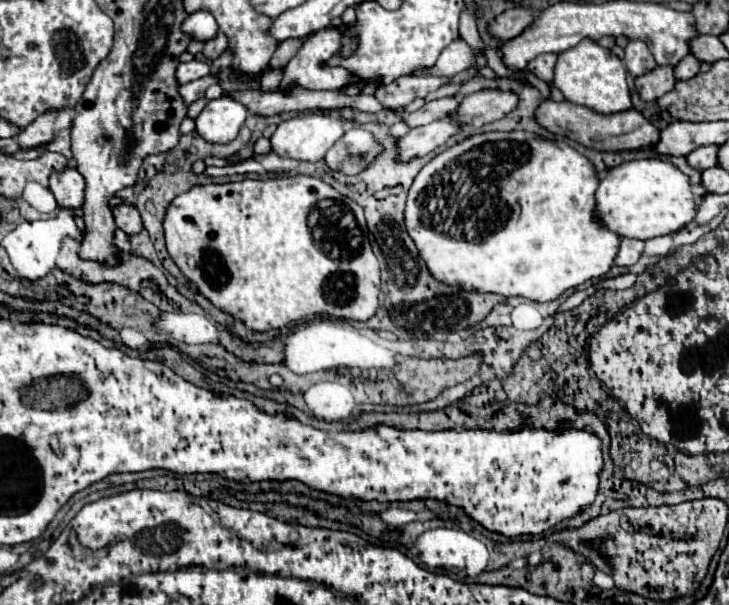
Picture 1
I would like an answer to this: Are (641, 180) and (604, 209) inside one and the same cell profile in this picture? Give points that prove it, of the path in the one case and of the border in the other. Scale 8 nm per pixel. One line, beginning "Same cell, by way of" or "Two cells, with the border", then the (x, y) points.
Same cell, by way of (622, 192)

